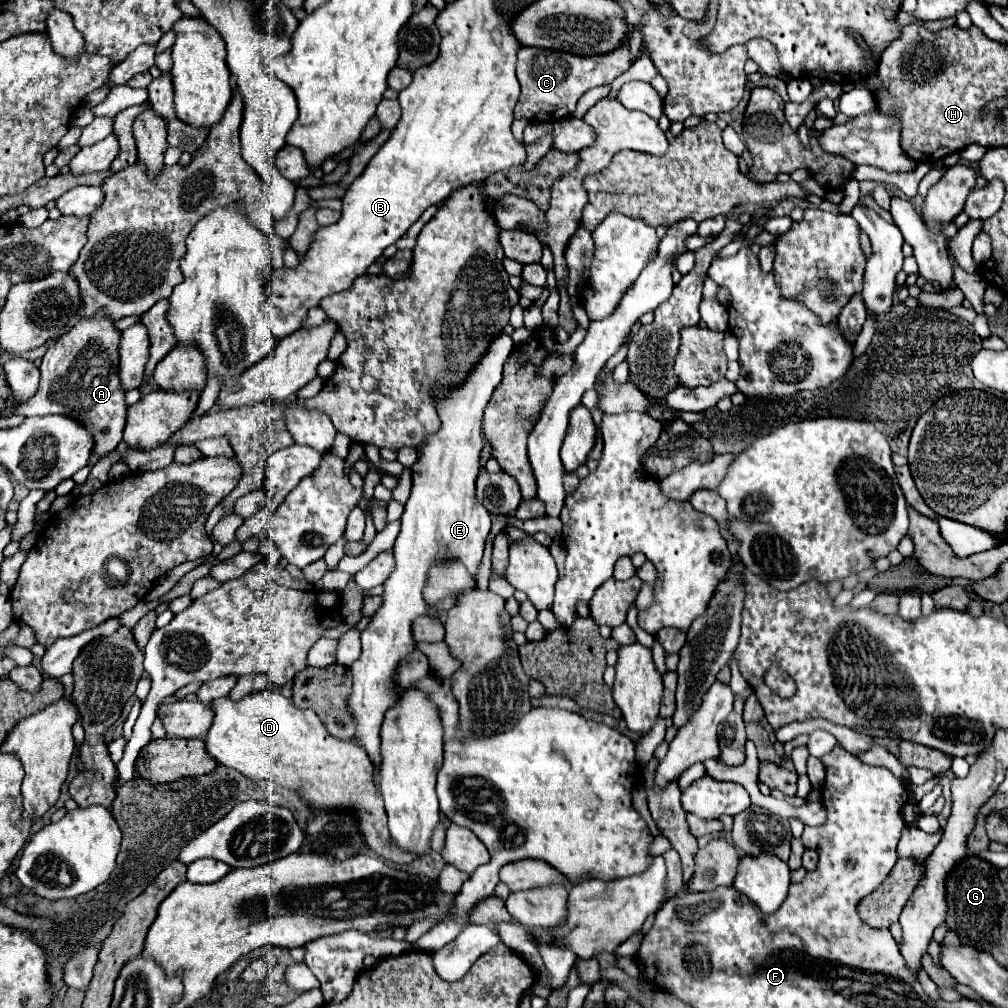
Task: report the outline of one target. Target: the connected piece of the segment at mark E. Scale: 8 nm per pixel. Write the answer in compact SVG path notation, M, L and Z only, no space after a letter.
M504 333L488 349L488 357L480 361L480 369L468 377L468 385L462 385L456 393L436 393L440 401L442 427L424 445L420 445L420 457L412 465L412 493L406 501L402 515L402 529L394 543L396 567L384 583L382 607L372 615L372 621L362 631L362 655L350 667L354 683L348 695L348 713L356 721L354 741L368 753L374 769L380 769L380 727L384 713L396 705L402 689L396 683L398 667L404 659L416 651L412 637L412 621L420 615L430 615L432 605L424 599L428 585L428 571L444 561L462 563L476 581L486 537L490 533L490 513L476 501L474 487L480 471L480 451L484 447L482 417L484 409L502 381L502 367L514 349L514 341Z

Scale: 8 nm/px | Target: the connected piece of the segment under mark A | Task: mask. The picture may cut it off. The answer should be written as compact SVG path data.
M98 309L92 317L82 317L80 323L76 323L68 333L56 339L52 347L48 347L40 371L40 389L32 399L28 399L20 409L18 415L66 415L72 417L84 425L88 425L88 431L94 435L94 451L98 455L106 455L116 449L116 445L122 439L122 429L126 425L126 401L124 401L124 387L120 383L120 357L118 357L118 345L120 345L122 331L116 329L116 321L106 315L104 309Z

